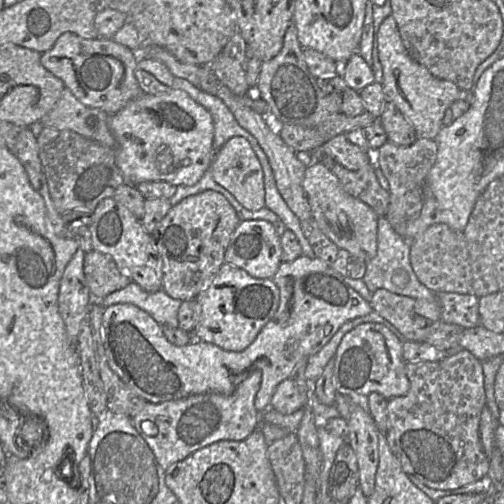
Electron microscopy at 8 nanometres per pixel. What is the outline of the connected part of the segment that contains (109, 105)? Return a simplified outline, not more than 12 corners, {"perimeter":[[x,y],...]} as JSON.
{"perimeter":[[64,32],[42,65],[108,115],[143,93],[138,55]]}

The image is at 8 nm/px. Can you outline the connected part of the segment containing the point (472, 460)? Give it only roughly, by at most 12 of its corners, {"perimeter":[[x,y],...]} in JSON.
{"perimeter":[[482,361],[406,364],[387,443],[408,476],[455,490],[488,474]]}

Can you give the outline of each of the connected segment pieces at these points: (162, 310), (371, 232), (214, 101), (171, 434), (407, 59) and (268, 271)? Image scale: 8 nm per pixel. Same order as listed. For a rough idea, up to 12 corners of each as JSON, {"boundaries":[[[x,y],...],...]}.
{"boundaries":[[[131,281],[98,300],[129,303],[161,326],[178,327],[180,300],[163,290],[148,292]],[[322,162],[302,186],[312,219],[339,249],[368,263],[379,216]],[[174,77],[172,89],[186,92],[211,114],[215,153],[232,137],[248,141],[221,99]],[[257,370],[230,395],[146,402],[130,418],[166,470],[260,428]],[[392,16],[376,33],[385,99],[435,139],[459,88],[407,53]],[[266,220],[240,221],[225,263],[272,279],[282,247]]]}

